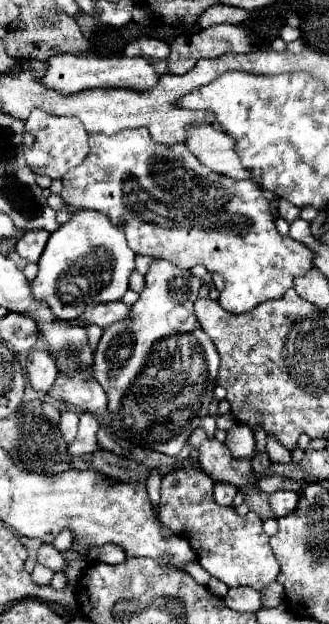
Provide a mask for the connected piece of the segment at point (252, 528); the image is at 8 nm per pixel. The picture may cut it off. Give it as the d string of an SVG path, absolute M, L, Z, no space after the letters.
M191 449L189 459L189 467L175 469L163 477L159 505L161 523L187 539L195 549L201 567L227 587L251 587L263 591L279 575L279 563L271 551L269 535L261 527L263 521L253 511L239 517L233 507L217 505L213 499L213 479L199 469L199 451Z

